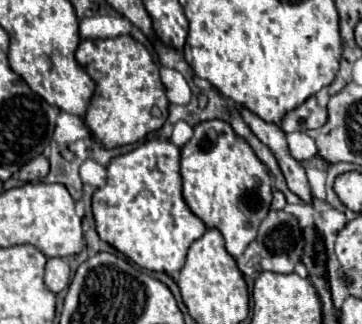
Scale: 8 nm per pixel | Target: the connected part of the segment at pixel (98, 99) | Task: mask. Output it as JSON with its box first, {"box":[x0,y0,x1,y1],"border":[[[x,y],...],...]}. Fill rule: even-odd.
{"box":[76,36,168,148],"border":[[[116,36],[116,38],[104,38],[104,40],[82,40],[82,42],[80,42],[80,46],[78,46],[78,50],[76,50],[76,60],[80,62],[80,66],[84,66],[84,70],[88,72],[88,76],[96,82],[96,92],[94,92],[94,96],[92,96],[92,100],[90,100],[88,112],[86,112],[86,116],[84,116],[84,124],[90,128],[92,136],[94,136],[96,140],[100,140],[106,148],[116,148],[116,146],[122,146],[122,144],[138,142],[138,140],[142,140],[146,134],[156,132],[156,130],[164,124],[164,120],[166,120],[164,116],[166,116],[166,112],[168,112],[168,98],[166,98],[164,84],[162,84],[162,80],[160,80],[160,66],[154,62],[152,54],[144,48],[144,44],[136,42],[132,36]],[[154,106],[160,106],[160,110],[164,112],[164,116],[162,116],[162,118],[154,118],[154,116],[152,116],[152,108],[154,108]]]}

